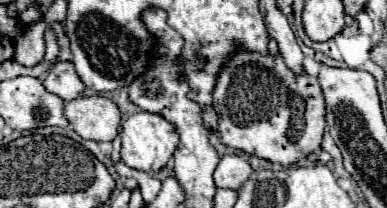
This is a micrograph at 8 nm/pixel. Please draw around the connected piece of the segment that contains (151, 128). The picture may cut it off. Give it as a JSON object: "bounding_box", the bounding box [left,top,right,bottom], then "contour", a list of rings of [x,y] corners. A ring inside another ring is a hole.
{"bounding_box":[121,111,179,173],"contour":[[[139,111],[131,115],[121,127],[121,161],[145,173],[157,173],[159,169],[163,169],[171,161],[177,145],[179,135],[175,133],[175,127],[171,127],[165,117],[149,111]]]}

